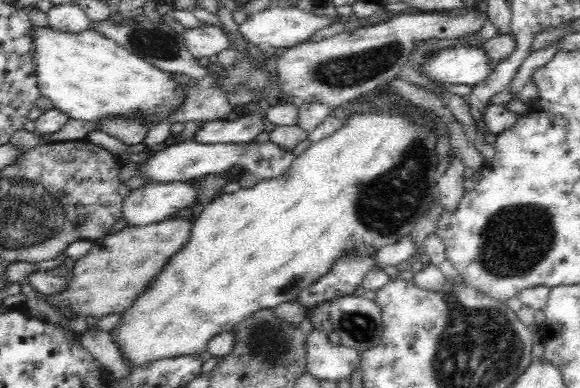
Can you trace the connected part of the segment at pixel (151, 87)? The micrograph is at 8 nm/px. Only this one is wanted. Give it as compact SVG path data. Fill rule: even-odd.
M36 25L35 71L40 94L52 101L53 108L61 110L74 120L94 122L108 117L125 117L125 120L131 120L132 114L140 114L144 118L148 116L150 120L152 116L156 116L158 120L162 120L174 114L184 100L182 92L176 88L166 72L92 28L82 32L62 32L51 26Z

